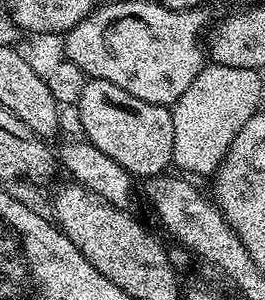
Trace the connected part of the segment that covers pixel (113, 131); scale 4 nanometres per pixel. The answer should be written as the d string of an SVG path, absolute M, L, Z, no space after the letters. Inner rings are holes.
M87 79L76 111L82 123L81 135L94 144L96 150L108 154L108 158L128 170L131 177L160 176L173 165L172 111L167 105L132 98L128 90L120 90L120 86L112 86L107 80Z

